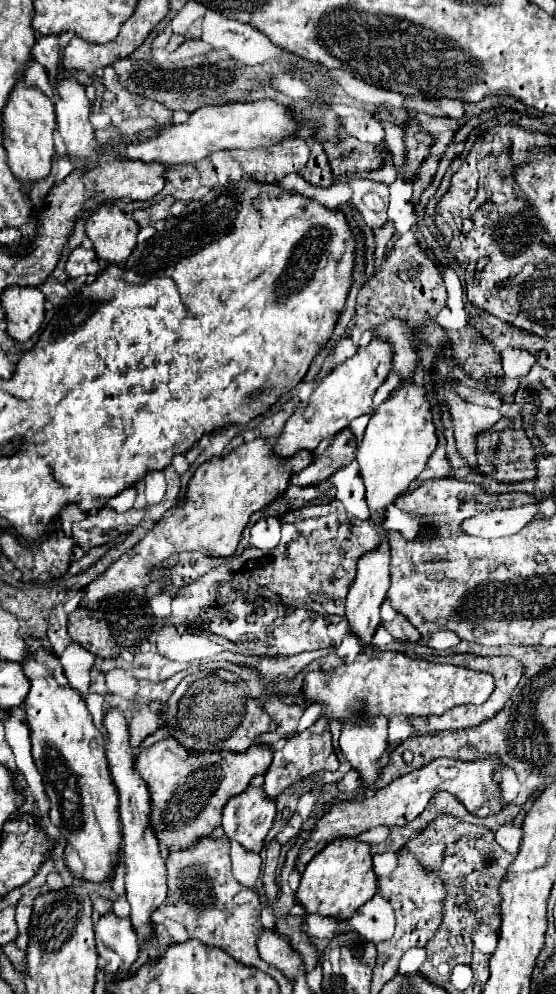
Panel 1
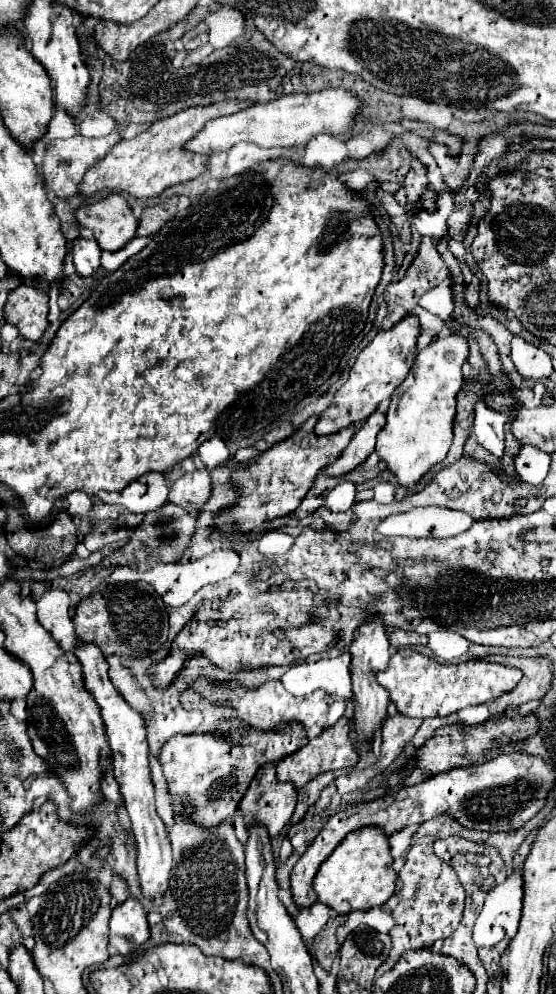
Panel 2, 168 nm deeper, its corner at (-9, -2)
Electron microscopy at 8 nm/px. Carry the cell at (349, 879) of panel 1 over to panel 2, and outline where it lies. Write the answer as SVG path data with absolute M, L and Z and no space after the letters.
M359 829L349 833L337 851L321 865L319 873L315 875L315 891L319 895L319 901L329 905L341 915L347 915L351 911L359 909L371 909L381 907L385 901L395 893L397 873L393 871L393 857L389 851L389 839L381 829Z

